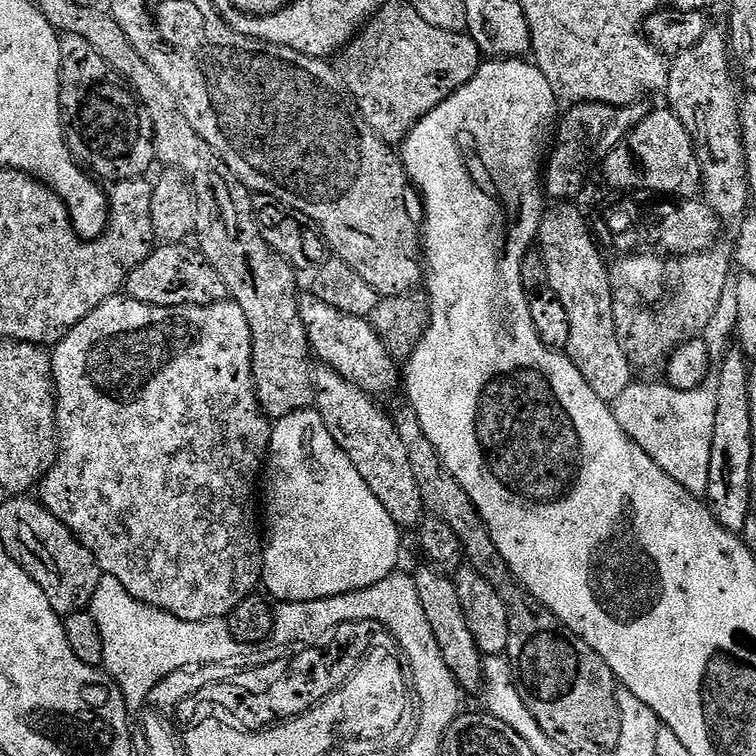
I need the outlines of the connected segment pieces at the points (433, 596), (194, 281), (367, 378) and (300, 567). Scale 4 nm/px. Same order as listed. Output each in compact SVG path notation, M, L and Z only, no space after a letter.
M426 566L415 573L418 586L418 599L422 601L422 610L426 610L426 618L430 618L430 630L434 630L434 638L438 638L438 650L442 650L442 658L446 658L446 666L454 674L465 693L481 691L480 671L486 663L479 646L474 642L474 634L470 634L470 626L466 626L466 614L462 614L462 602L458 602L458 590L451 579L443 576L443 571Z
M168 242L160 246L164 248L157 247L151 251L148 257L137 265L128 276L127 295L133 300L143 304L155 304L159 308L177 308L187 304L218 304L227 301L229 299L228 287L222 274L218 274L218 270L214 270L214 266L206 259L199 247L187 248L188 246L184 242Z
M315 294L301 295L299 301L308 347L315 359L316 356L320 359L321 365L333 368L337 374L345 376L350 383L357 384L373 398L381 398L401 387L402 372L397 361L388 353L388 347L365 317L342 314L342 310L334 310L334 306L322 302Z
M314 410L295 412L272 424L268 455L262 465L262 588L269 592L264 591L273 601L276 599L276 602L285 604L314 602L322 598L334 598L354 591L364 591L367 587L382 582L382 578L397 571L399 564L396 563L400 560L400 535L402 535L400 525L394 522L394 518L390 518L386 506L382 506L382 502L378 502L374 490L370 490L370 486L366 486L362 474L358 474L354 462L350 462L348 455L340 449L338 442L330 434L326 422L318 413Z

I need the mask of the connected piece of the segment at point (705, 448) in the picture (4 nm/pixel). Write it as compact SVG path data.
M634 382L614 401L614 415L618 426L650 457L674 482L678 482L691 496L704 498L710 482L710 454L714 446L714 418L718 414L718 394L715 387L678 390L656 384Z

